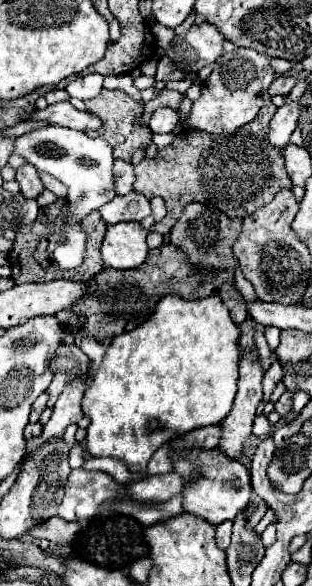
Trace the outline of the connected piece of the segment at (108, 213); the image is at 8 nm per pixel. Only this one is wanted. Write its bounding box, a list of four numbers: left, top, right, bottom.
[100,190,150,224]

